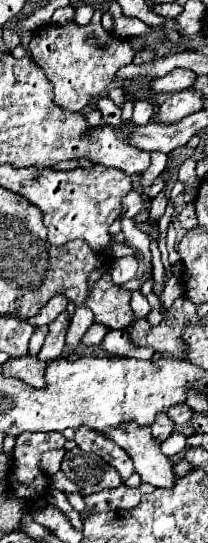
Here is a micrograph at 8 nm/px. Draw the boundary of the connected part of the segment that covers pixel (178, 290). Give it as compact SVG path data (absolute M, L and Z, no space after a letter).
M172 276L172 278L166 282L166 288L164 288L162 298L160 298L164 310L170 310L170 306L174 304L174 300L176 300L178 296L184 296L184 284L182 284L176 276Z

